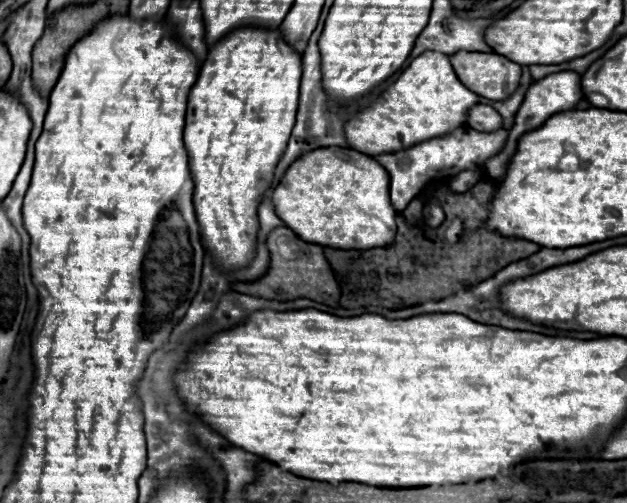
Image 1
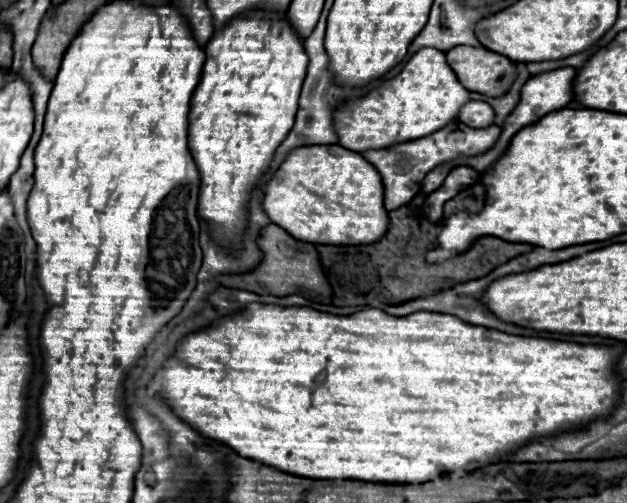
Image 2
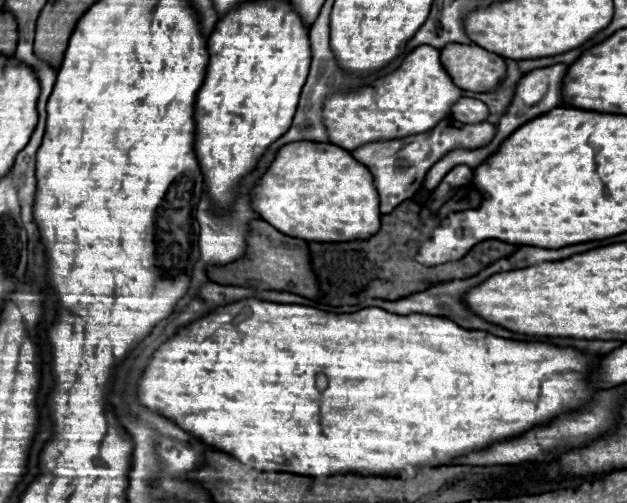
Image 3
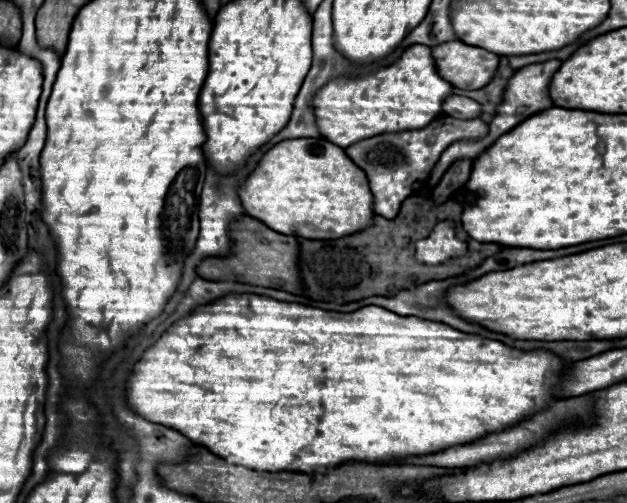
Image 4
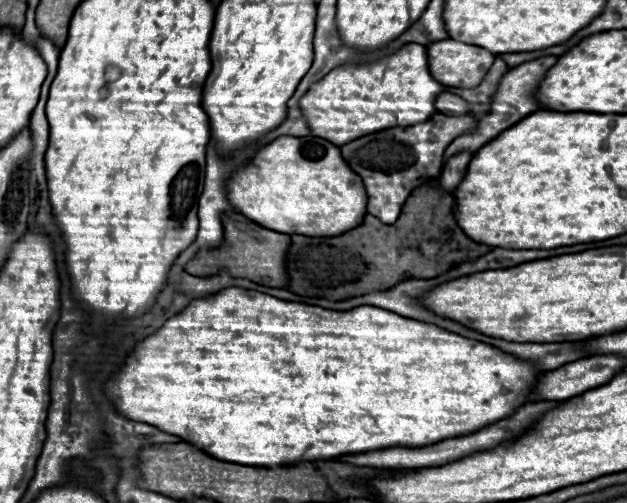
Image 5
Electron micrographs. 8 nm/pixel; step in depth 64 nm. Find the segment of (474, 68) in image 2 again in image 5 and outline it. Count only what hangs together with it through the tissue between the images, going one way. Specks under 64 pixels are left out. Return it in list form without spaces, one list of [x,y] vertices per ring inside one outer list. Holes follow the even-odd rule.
[[[450,38],[448,42],[434,42],[426,48],[430,72],[444,86],[476,88],[496,60],[494,54],[480,46],[462,44]]]

